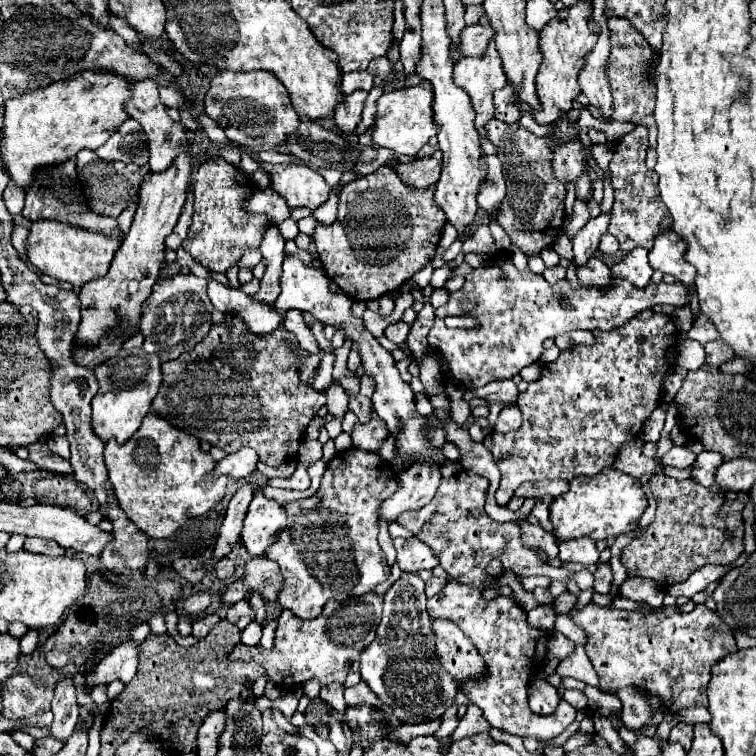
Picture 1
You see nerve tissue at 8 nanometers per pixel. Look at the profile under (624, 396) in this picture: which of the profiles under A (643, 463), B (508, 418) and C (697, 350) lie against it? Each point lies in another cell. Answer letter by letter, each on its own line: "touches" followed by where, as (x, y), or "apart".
A: touches (621, 446)
B: touches (518, 427)
C: touches (676, 350)

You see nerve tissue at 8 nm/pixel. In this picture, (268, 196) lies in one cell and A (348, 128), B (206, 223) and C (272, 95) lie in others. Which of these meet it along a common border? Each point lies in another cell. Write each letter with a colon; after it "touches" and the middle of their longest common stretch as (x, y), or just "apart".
A: apart
B: touches (252, 211)
C: apart

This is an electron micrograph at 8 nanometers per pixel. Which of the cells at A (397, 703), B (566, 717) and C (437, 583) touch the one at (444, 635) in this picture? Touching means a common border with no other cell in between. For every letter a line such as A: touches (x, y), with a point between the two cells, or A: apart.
A: touches (436, 654)
B: touches (471, 641)
C: apart

